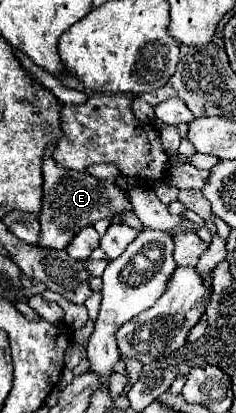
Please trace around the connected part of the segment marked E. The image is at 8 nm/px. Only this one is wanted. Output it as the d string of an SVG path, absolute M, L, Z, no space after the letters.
M57 145L50 146L43 156L43 208L41 208L41 240L39 246L47 248L65 248L71 238L85 226L93 226L97 220L111 220L113 224L121 222L121 212L133 210L129 194L113 182L97 180L87 172L75 172L53 162L52 154Z

